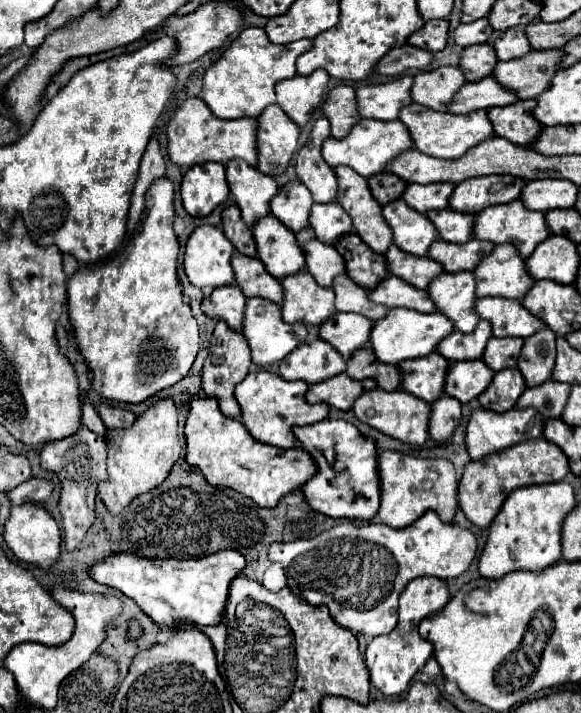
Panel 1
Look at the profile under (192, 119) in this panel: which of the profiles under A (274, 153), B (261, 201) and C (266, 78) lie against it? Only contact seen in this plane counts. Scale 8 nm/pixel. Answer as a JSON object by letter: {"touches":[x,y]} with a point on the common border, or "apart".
{"A":{"touches":[256,142]},"B":{"touches":[242,160]},"C":{"touches":[220,117]}}

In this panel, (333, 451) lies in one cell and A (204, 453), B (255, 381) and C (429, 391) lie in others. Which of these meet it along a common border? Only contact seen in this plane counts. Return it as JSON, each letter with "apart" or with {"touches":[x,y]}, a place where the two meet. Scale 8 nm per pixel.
{"A":{"touches":[314,461]},"B":{"touches":[304,425]},"C":"apart"}

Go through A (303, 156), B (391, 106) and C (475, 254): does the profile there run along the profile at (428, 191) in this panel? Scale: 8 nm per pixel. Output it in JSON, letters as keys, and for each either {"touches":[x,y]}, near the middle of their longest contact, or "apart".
{"A":"apart","B":"apart","C":"apart"}

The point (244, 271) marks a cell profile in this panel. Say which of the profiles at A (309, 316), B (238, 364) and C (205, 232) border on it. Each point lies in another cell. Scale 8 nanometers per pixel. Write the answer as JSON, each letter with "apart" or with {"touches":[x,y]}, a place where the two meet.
{"A":{"touches":[282,291]},"B":"apart","C":{"touches":[232,267]}}

